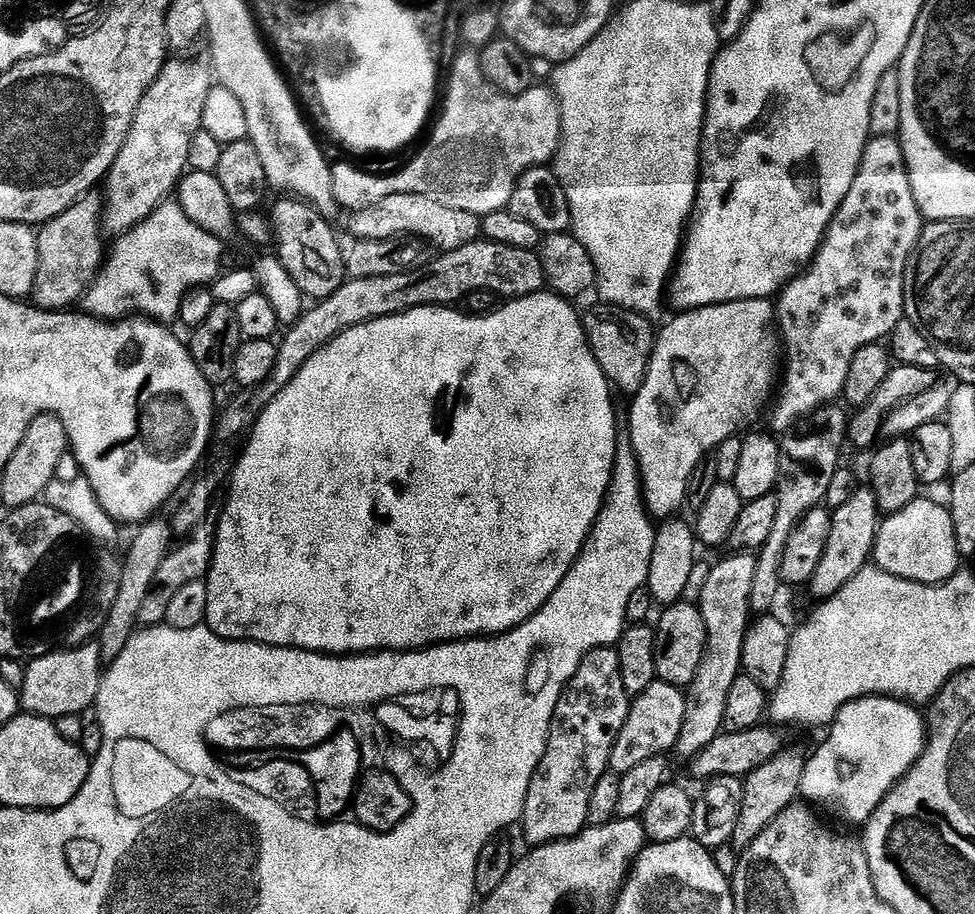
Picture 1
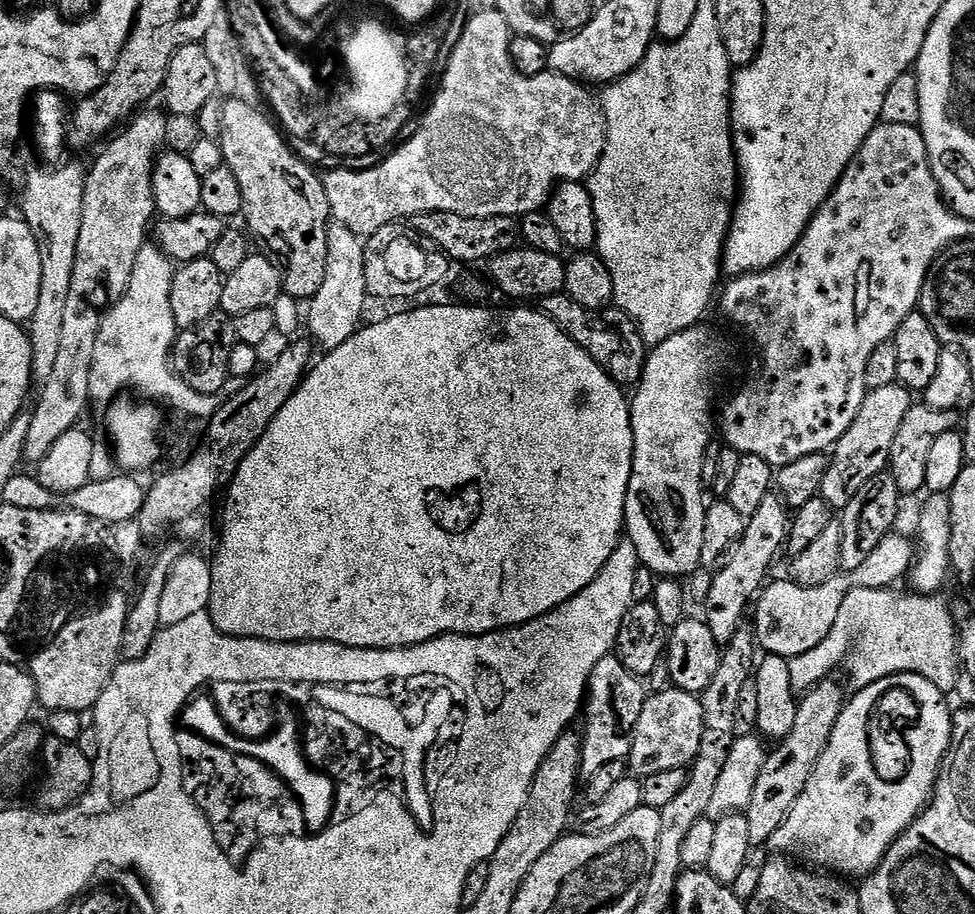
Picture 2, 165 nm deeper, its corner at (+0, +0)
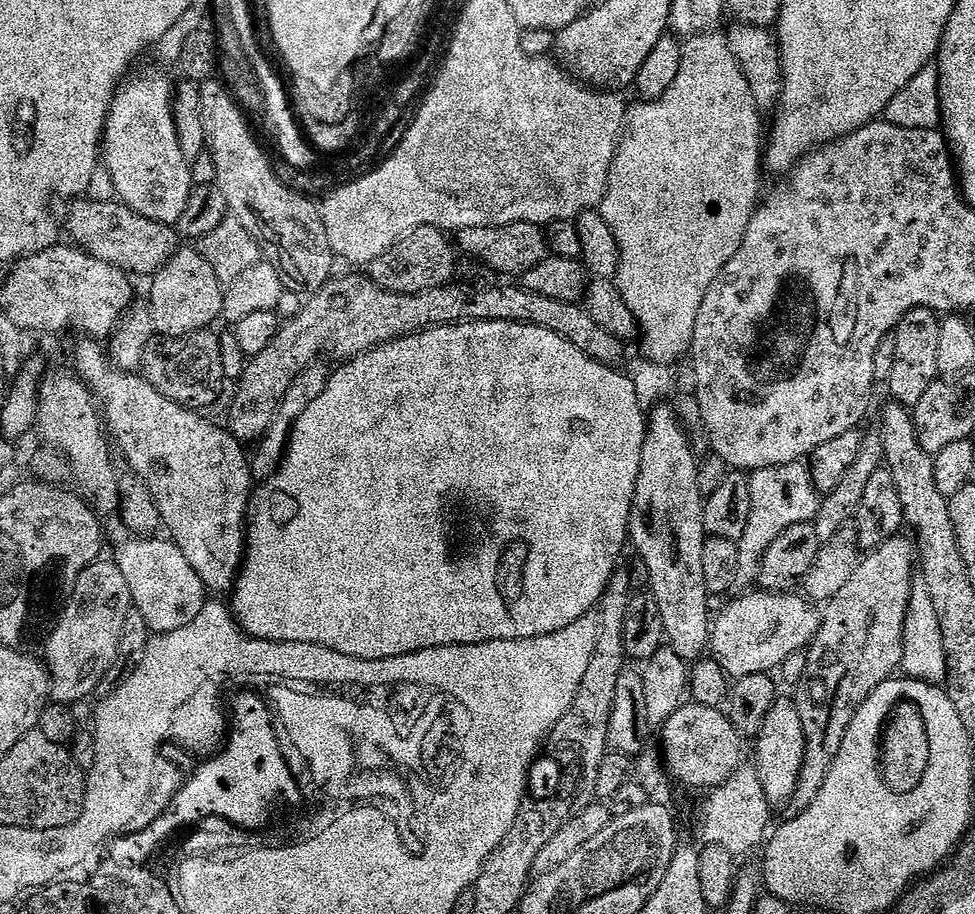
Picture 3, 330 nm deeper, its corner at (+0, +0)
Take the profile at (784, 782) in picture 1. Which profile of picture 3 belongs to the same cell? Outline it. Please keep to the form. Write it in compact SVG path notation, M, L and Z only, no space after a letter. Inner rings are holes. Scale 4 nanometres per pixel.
M901 534L893 536L882 546L871 549L861 559L854 570L850 582L829 600L819 617L819 628L812 643L806 648L808 665L804 668L804 677L795 685L794 699L796 709L802 718L804 731L804 761L802 770L798 774L798 784L794 786L794 794L786 805L789 813L804 812L818 798L818 790L826 782L830 774L830 766L834 766L834 758L846 738L846 730L854 718L854 714L866 702L866 698L878 685L893 679L894 673L900 668L902 650L904 649L904 623L906 610L910 602L910 594L914 577L918 572L918 549L915 539L906 538Z

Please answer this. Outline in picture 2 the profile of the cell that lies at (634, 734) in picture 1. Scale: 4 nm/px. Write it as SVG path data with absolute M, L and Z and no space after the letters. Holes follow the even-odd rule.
M668 686L645 699L638 726L632 731L632 745L626 768L633 777L662 774L662 770L687 769L702 746L702 706L699 695Z

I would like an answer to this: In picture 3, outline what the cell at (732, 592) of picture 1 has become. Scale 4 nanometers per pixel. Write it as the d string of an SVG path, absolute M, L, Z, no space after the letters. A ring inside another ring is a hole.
M797 462L760 468L748 476L750 482L750 518L739 540L737 585L752 584L766 550L790 526L811 524L820 509L821 493L812 485L812 470L807 463Z

